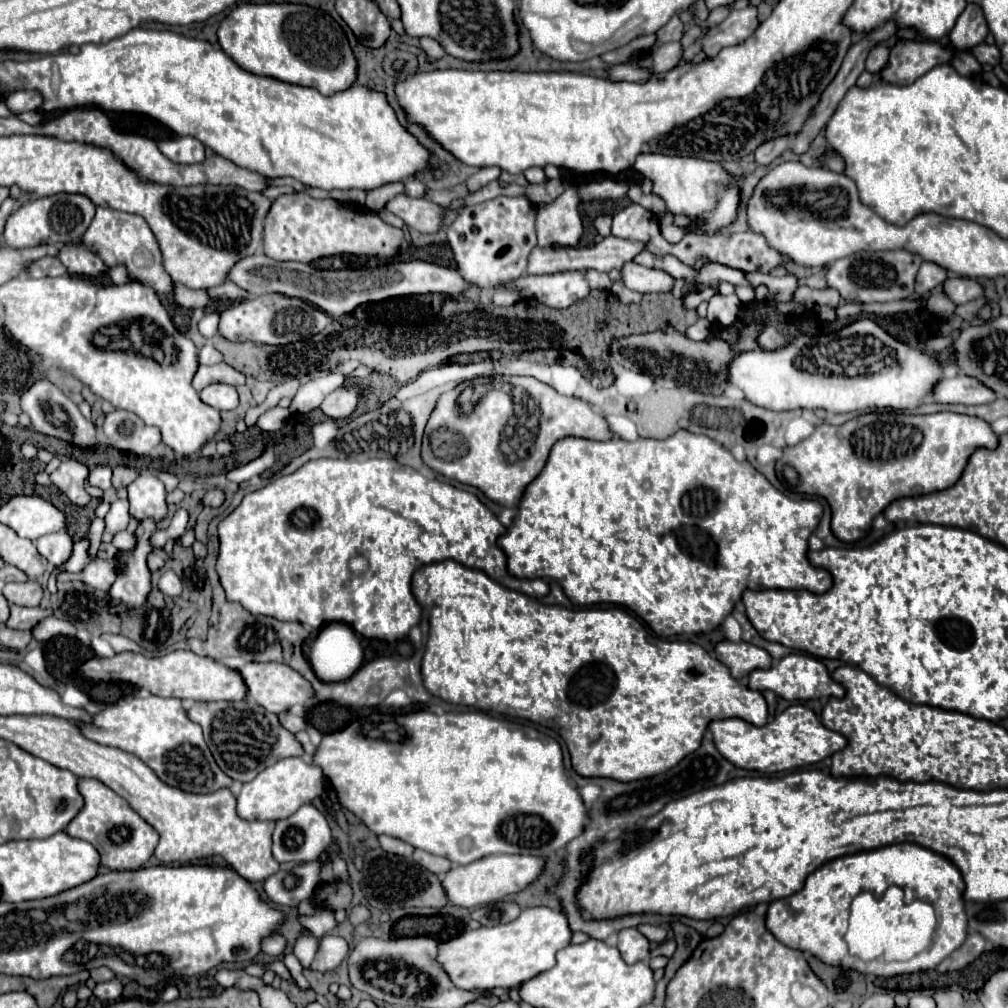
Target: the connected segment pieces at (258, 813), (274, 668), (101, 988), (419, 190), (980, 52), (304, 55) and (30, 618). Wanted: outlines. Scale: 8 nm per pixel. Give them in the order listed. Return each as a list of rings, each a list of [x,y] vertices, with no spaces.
[[[300,757],[276,761],[276,765],[260,771],[254,781],[244,783],[238,795],[238,815],[242,819],[260,819],[260,821],[278,821],[290,817],[292,813],[296,813],[296,809],[300,809],[300,805],[308,805],[314,801],[314,797],[322,797],[324,793],[322,777],[324,773],[320,767],[306,763]]]
[[[246,663],[244,667],[240,667],[236,671],[244,677],[248,697],[252,701],[256,701],[258,705],[262,705],[264,709],[268,709],[270,713],[282,713],[298,703],[308,705],[308,707],[316,703],[310,683],[300,673],[296,673],[292,667],[288,667],[284,663]]]
[[[118,977],[110,979],[110,981],[104,981],[104,983],[98,983],[94,987],[94,995],[100,999],[100,1001],[118,1001],[120,995],[122,995],[122,981]]]
[[[408,179],[404,183],[404,195],[408,195],[408,197],[422,197],[424,195],[424,183],[420,179]]]
[[[980,43],[976,47],[970,49],[970,53],[976,57],[976,61],[980,63],[990,63],[990,65],[996,65],[1000,63],[1000,51],[996,45],[986,45],[986,43]]]
[[[240,3],[222,19],[218,43],[246,71],[314,87],[322,95],[350,89],[358,77],[358,61],[346,31],[326,11],[308,5]]]
[[[12,605],[12,607],[10,607],[10,619],[6,621],[6,627],[10,627],[10,629],[26,629],[26,631],[32,631],[32,629],[38,625],[38,621],[51,615],[51,609]]]

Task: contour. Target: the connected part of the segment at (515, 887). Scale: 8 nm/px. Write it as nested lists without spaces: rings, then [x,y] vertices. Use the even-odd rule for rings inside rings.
[[[488,855],[468,865],[452,865],[452,869],[442,877],[442,885],[452,905],[478,907],[522,891],[526,885],[530,885],[536,879],[540,869],[542,869],[542,859],[532,855]]]

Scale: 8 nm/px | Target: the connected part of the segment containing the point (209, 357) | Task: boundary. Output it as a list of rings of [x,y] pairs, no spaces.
[[[206,343],[206,345],[198,351],[198,363],[200,363],[200,365],[216,365],[216,363],[222,363],[222,353],[216,351],[210,343]]]

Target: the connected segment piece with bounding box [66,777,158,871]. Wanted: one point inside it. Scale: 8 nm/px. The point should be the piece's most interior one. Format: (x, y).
(124, 840)

